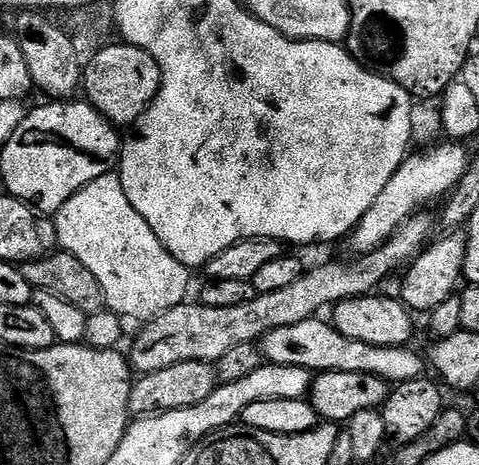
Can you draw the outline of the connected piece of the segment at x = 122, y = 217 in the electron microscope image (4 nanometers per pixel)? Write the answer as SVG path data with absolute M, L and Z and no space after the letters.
M114 171L105 173L101 178L89 182L89 186L77 190L77 194L73 194L73 198L69 198L69 202L65 202L65 206L54 213L53 219L58 247L73 254L77 262L81 262L97 277L97 282L101 282L106 307L118 316L128 321L155 320L188 299L192 269L177 262L177 258L173 258L173 254L169 254L169 250L161 246L161 238L153 234L149 222L145 222L145 218L141 218L141 214L133 210L133 202L129 202L121 178Z

